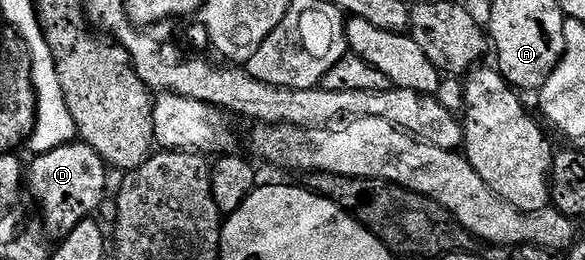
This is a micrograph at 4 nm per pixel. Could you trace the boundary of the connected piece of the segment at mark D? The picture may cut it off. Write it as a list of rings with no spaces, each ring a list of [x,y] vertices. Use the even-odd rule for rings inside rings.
[[[74,141],[65,143],[59,149],[51,149],[47,153],[37,155],[34,163],[27,167],[27,191],[37,198],[37,203],[41,206],[41,215],[45,218],[43,231],[46,236],[64,237],[79,225],[79,221],[96,216],[99,205],[107,198],[105,190],[109,187],[110,168],[106,167],[103,157],[91,149],[91,145]]]

